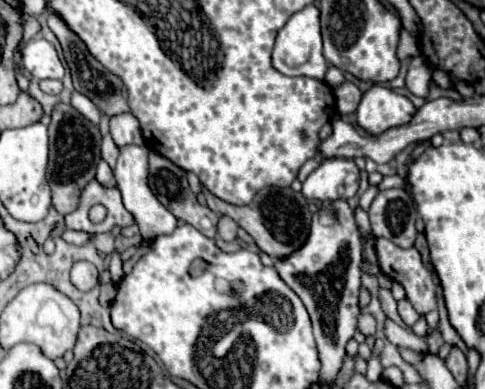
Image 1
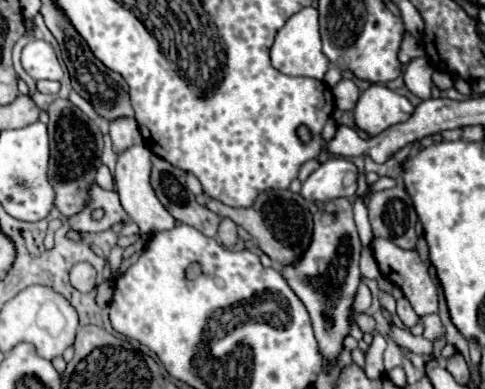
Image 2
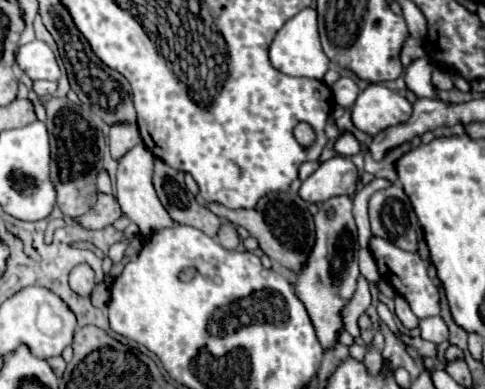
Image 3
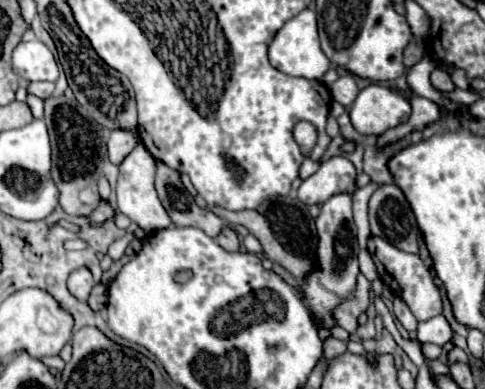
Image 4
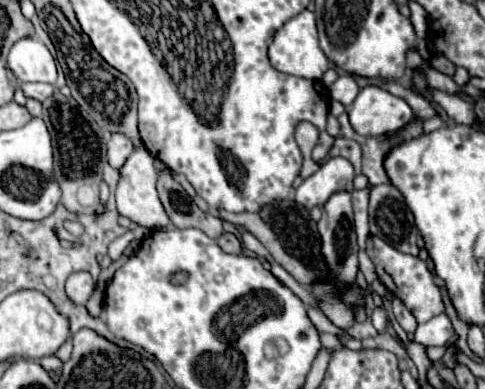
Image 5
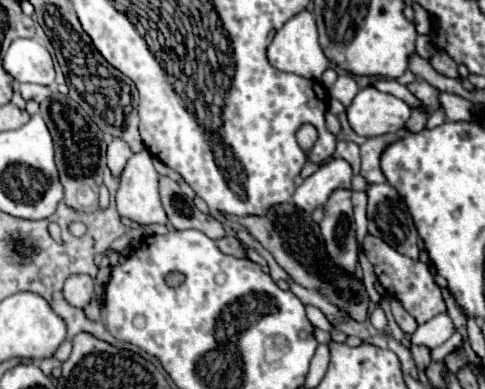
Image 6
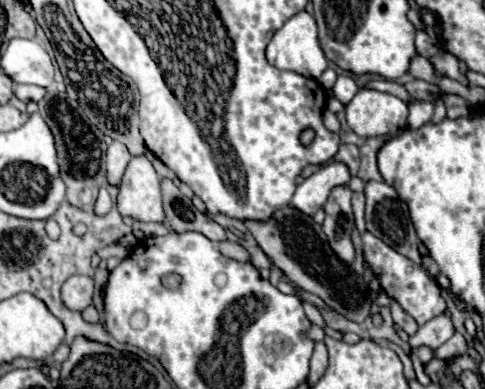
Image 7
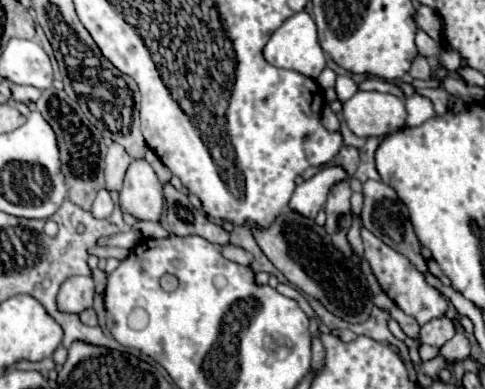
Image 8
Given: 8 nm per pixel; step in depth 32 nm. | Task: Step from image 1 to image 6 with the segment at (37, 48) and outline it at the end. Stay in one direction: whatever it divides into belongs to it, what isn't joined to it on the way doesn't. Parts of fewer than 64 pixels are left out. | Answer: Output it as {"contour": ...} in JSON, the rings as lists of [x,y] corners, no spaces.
{"contour":[[[14,40],[4,58],[4,68],[18,82],[50,86],[56,80],[52,56],[36,40]]]}

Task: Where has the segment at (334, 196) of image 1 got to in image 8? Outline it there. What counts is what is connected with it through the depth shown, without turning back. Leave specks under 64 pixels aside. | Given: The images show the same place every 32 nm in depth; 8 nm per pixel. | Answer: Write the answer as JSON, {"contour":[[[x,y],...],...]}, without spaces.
{"contour":[[[326,166],[322,168],[318,174],[314,174],[312,178],[304,180],[292,194],[290,200],[290,208],[300,212],[302,216],[314,218],[318,214],[318,210],[324,206],[328,192],[334,184],[344,182],[348,178],[346,170],[342,166]]]}

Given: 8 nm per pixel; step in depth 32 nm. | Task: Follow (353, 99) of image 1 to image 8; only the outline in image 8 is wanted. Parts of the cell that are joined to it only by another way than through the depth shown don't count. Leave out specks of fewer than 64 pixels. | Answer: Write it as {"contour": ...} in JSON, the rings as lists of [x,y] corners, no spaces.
{"contour":[[[338,75],[335,83],[335,91],[340,102],[350,99],[358,90],[357,84],[349,75]]]}

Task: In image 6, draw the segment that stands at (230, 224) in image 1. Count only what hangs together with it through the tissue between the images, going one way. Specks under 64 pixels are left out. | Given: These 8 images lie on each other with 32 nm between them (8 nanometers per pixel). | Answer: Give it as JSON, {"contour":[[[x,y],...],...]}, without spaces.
{"contour":[[[224,236],[224,238],[216,240],[216,246],[218,246],[224,254],[230,254],[230,256],[246,256],[244,246],[240,244],[240,240],[238,240],[236,236]]]}

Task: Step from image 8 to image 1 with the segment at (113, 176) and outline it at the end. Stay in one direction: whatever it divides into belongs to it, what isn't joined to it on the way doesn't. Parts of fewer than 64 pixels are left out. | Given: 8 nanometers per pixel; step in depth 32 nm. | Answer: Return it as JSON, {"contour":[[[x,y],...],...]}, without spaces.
{"contour":[[[124,112],[110,118],[110,132],[114,142],[122,148],[126,144],[144,144],[140,122],[134,114]]]}

